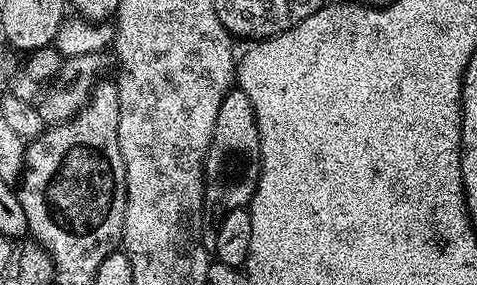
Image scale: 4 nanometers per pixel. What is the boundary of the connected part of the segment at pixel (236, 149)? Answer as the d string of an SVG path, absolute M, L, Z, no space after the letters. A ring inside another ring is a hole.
M232 88L225 95L221 103L221 111L217 111L217 123L213 127L213 139L207 148L205 162L205 201L218 211L241 209L250 202L255 193L255 186L259 183L259 132L257 119L253 111L253 103L249 103L249 95L245 95L239 88Z

